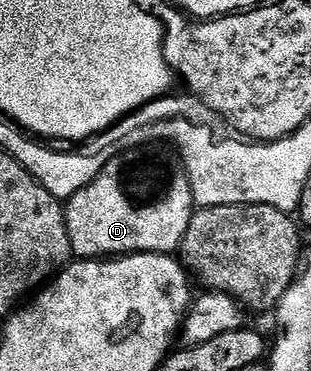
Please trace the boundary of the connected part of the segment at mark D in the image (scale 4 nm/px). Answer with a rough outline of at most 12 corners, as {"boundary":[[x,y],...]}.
{"boundary":[[179,153],[111,155],[65,201],[74,256],[177,253],[196,211]]}

